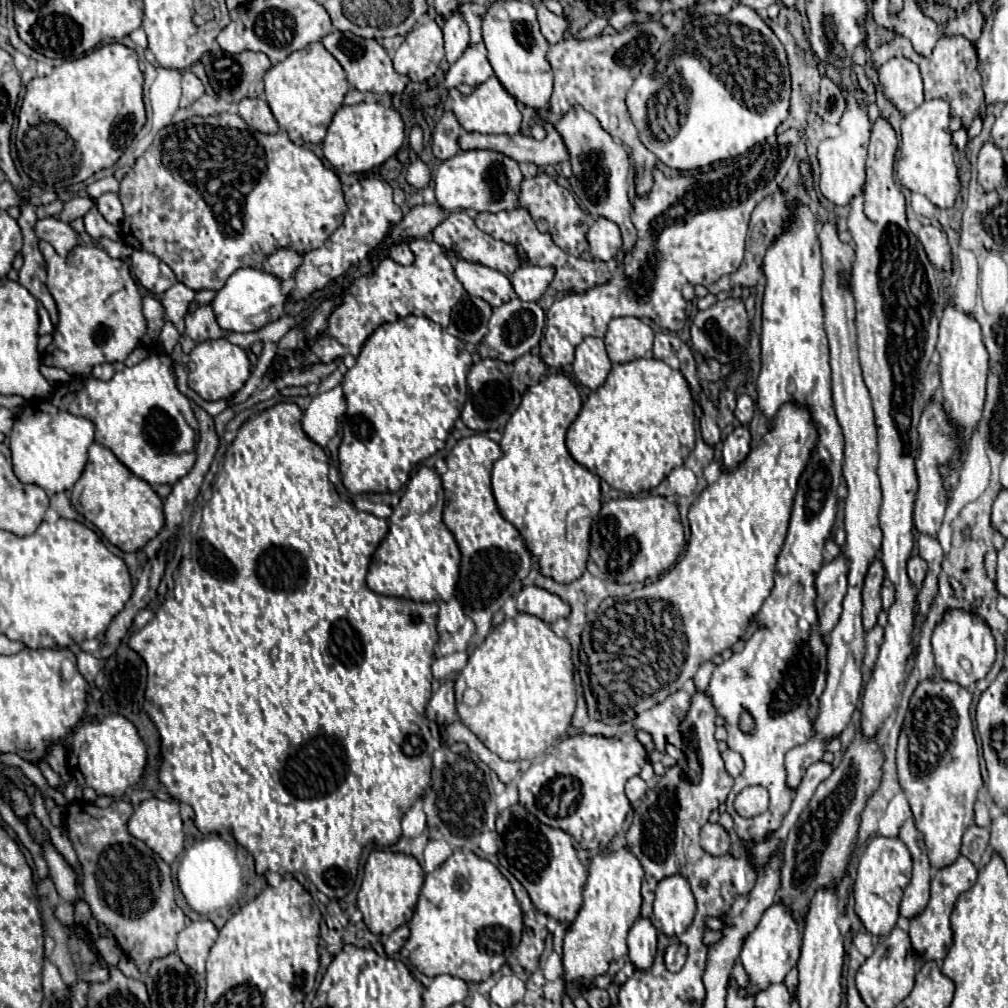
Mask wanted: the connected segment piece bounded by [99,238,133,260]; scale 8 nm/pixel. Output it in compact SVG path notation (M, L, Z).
M101 238L99 242L101 242L101 246L109 252L109 256L111 256L111 258L127 260L127 258L131 256L131 252L133 252L133 248L131 248L131 246L127 246L125 242L113 242L113 240L109 240L109 238Z

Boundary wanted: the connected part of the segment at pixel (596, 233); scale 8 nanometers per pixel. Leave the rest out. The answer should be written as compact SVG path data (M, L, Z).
M599 218L587 232L587 242L589 242L589 252L597 260L611 260L617 250L621 248L621 232L617 224L611 220Z

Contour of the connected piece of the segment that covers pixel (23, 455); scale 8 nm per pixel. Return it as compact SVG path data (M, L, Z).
M45 400L27 402L21 416L15 418L15 428L9 436L13 472L23 484L37 484L51 492L67 492L79 480L87 464L87 450L93 444L93 438L95 424L91 420L59 412Z

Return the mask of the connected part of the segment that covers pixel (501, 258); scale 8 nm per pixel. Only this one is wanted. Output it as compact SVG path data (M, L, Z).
M451 212L435 230L433 230L433 240L443 246L445 250L455 250L461 258L465 260L471 260L471 262L479 262L483 266L489 266L493 270L499 270L503 274L511 274L517 266L519 266L519 260L517 260L517 254L515 254L515 248L511 244L505 244L501 240L495 240L491 238L489 234L481 232L473 218L467 216L465 212Z

